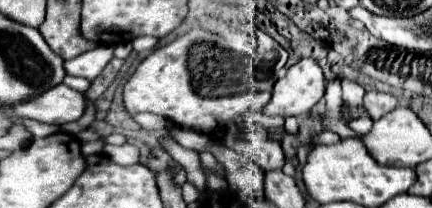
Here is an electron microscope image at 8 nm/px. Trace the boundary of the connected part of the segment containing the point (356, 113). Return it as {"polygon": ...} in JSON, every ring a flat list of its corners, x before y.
{"polygon":[[342,103,342,119,348,123,348,121,352,121,352,119,358,119,358,117,364,117,364,115,368,115,366,113,366,109,360,105,360,107,350,107,350,105,344,105]]}

